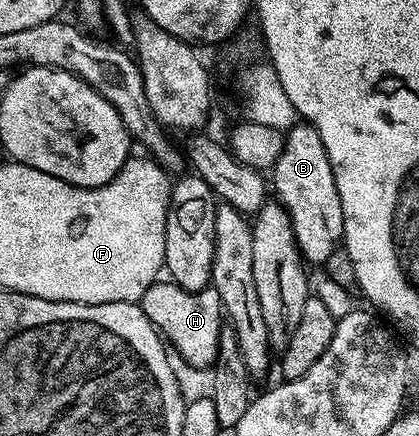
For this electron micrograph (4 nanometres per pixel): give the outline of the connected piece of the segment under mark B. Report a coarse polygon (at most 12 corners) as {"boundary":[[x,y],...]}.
{"boundary":[[288,127],[270,186],[305,263],[344,237],[322,136]]}

